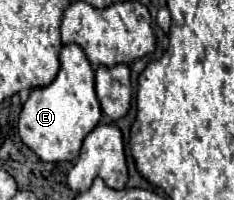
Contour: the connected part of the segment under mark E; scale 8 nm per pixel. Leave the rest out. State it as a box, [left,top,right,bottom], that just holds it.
[18,44,102,162]

